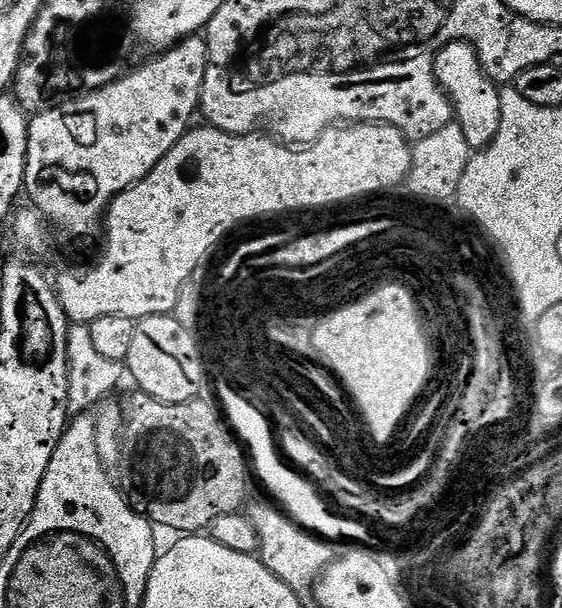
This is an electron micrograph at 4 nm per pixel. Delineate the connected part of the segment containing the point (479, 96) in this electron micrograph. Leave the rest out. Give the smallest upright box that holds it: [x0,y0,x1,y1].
[436,42,502,152]

